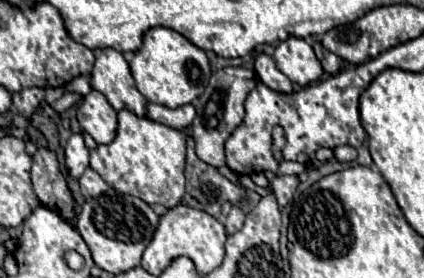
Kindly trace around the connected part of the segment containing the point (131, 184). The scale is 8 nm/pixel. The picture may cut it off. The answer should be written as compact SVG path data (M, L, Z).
M120 110L116 138L110 144L98 144L98 148L90 150L90 168L94 168L104 182L124 194L138 196L146 204L162 204L172 208L180 204L184 196L184 158L184 130L152 122L150 118L136 116L130 110Z

